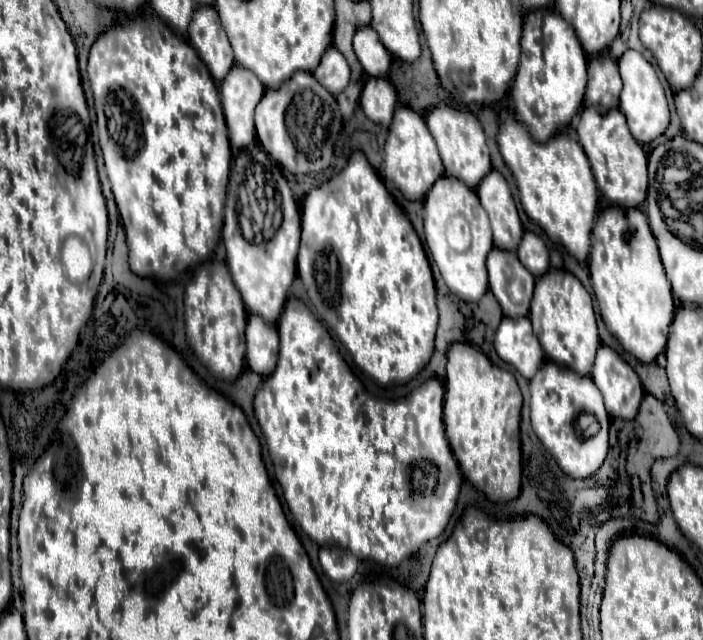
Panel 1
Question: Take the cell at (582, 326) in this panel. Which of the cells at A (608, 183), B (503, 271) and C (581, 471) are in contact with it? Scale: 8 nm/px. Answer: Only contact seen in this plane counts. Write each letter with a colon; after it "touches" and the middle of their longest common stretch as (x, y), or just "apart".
A: apart
B: touches (531, 297)
C: touches (567, 367)

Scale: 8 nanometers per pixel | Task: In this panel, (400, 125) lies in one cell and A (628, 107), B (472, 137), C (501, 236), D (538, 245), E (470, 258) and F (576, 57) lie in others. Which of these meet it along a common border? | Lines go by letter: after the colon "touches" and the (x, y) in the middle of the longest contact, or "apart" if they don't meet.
A: apart
B: touches (435, 143)
C: apart
D: apart
E: touches (431, 186)
F: apart

